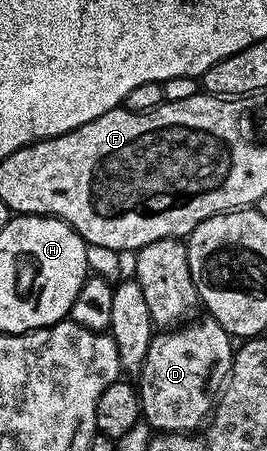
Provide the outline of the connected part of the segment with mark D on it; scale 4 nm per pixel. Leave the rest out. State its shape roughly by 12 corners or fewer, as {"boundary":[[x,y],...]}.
{"boundary":[[211,316],[153,337],[138,375],[143,421],[196,432],[232,370]]}

